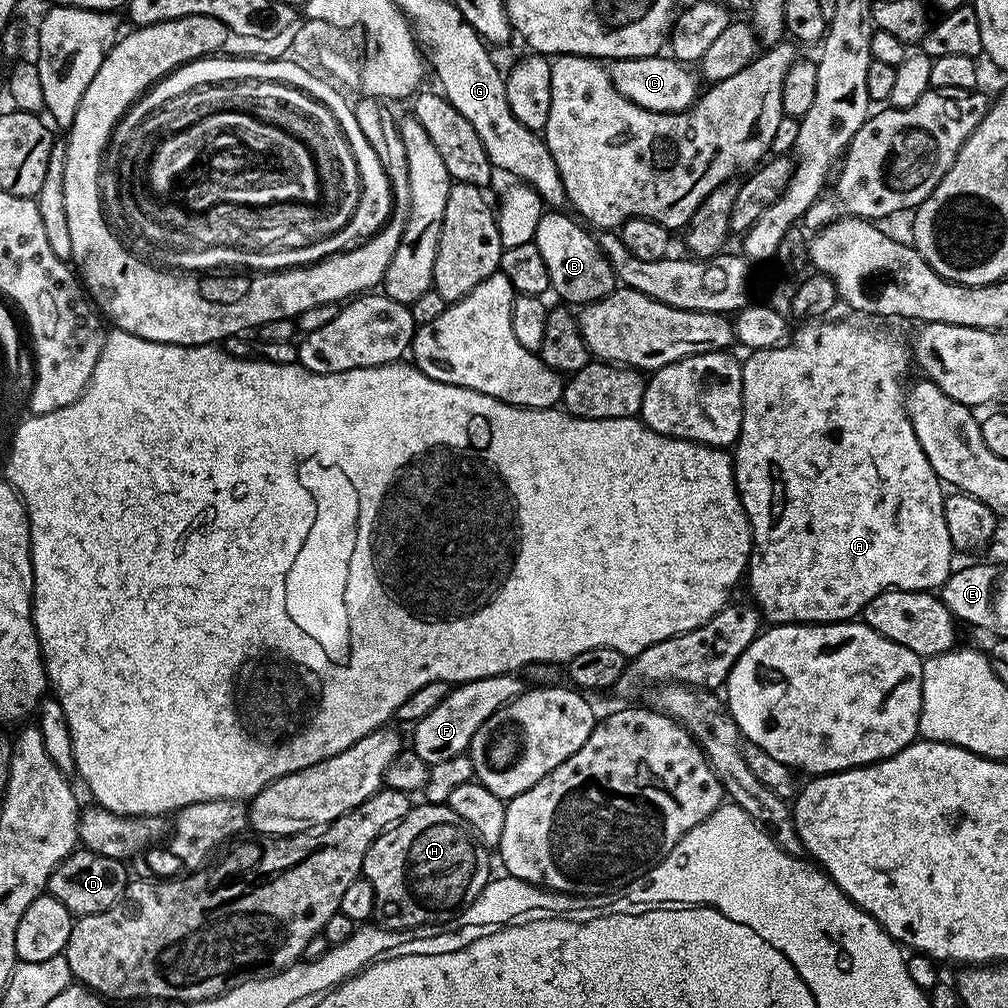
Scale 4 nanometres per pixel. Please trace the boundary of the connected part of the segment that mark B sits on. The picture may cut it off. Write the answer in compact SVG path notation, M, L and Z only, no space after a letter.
M564 210L545 211L544 217L538 222L534 243L546 262L551 291L556 291L564 299L561 301L569 305L590 305L610 295L617 287L618 281L610 262L599 246L597 237L579 219L573 218L567 211L560 211Z

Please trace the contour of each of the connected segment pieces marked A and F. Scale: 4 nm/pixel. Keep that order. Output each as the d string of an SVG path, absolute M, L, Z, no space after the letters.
M840 320L837 324L824 324L828 322L804 322L796 333L791 333L792 341L784 344L781 348L769 346L767 348L749 351L748 357L742 360L742 406L744 413L742 414L742 426L740 427L740 437L736 439L734 445L734 463L736 465L736 489L740 495L740 500L744 503L744 513L748 516L748 524L752 528L752 554L748 558L748 571L746 573L746 584L748 580L748 588L752 591L751 599L757 608L760 609L761 617L769 625L777 624L838 624L841 622L851 621L853 618L859 617L864 611L866 602L870 602L870 598L878 598L878 594L888 592L892 588L901 588L907 592L927 592L929 590L938 590L946 582L946 578L954 571L954 563L952 564L952 555L954 549L952 539L950 538L950 530L946 530L946 518L944 517L944 497L946 488L941 483L939 477L936 476L934 470L927 461L926 454L923 453L922 446L919 445L918 437L914 432L914 426L907 414L907 406L905 404L906 388L904 379L908 376L909 366L913 363L914 357L907 343L900 341L900 336L892 328L871 328L868 324L855 324L852 320Z
M516 674L468 680L464 684L455 685L448 696L442 698L442 702L438 702L438 706L434 706L430 714L426 714L426 718L416 721L411 729L411 751L416 752L418 758L422 758L422 762L429 766L446 762L446 758L465 755L478 726L482 726L482 722L486 722L490 714L494 714L504 704L509 704L514 697L525 691L525 688L525 681Z

